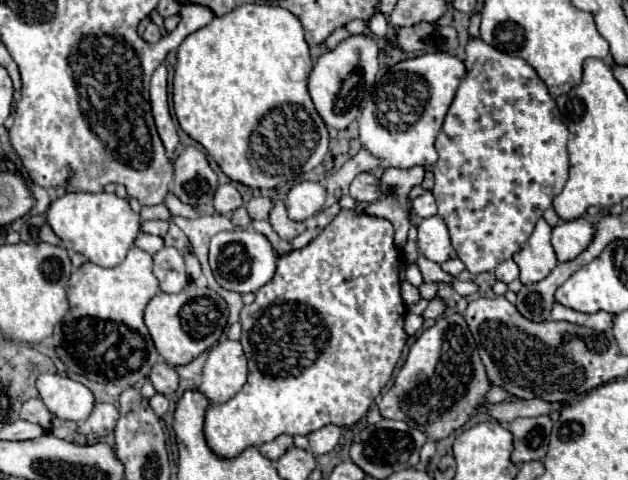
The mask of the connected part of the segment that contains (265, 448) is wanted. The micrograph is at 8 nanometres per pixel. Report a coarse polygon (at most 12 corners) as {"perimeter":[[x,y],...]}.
{"perimeter":[[282,434],[260,446],[260,454],[278,460],[294,446],[292,436]]}

